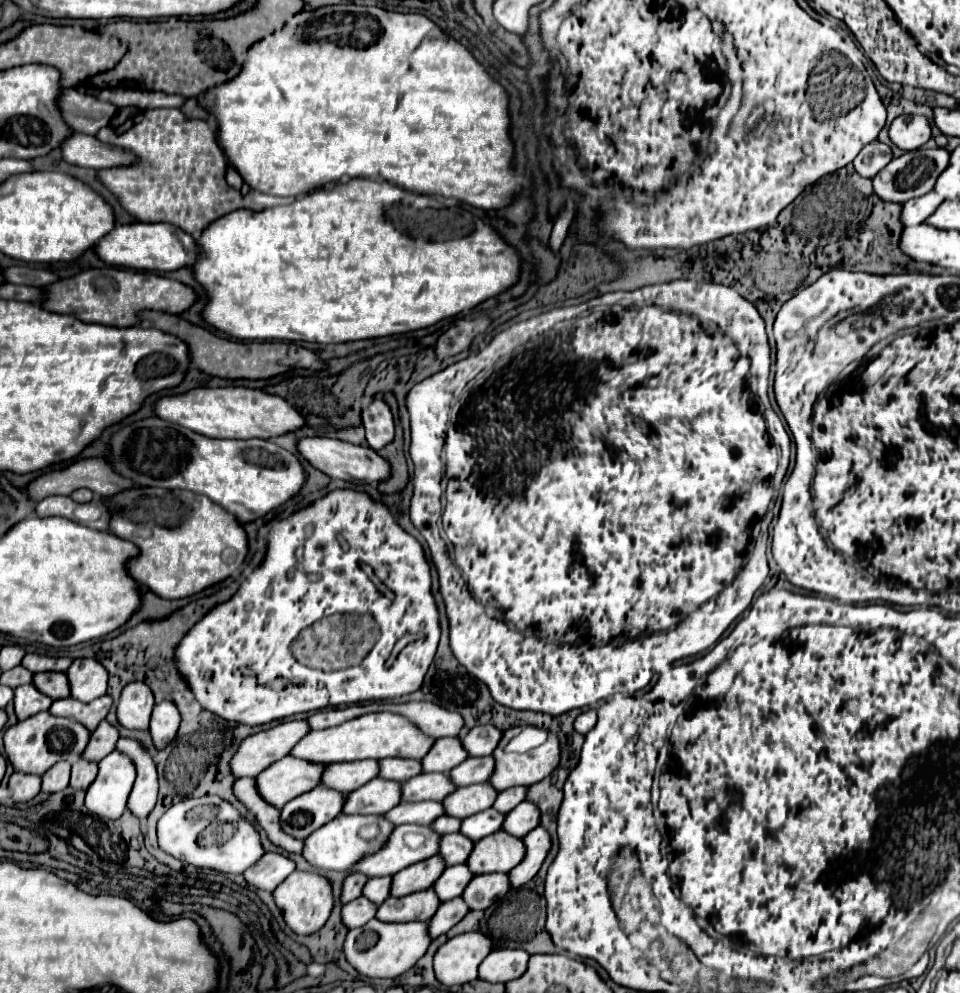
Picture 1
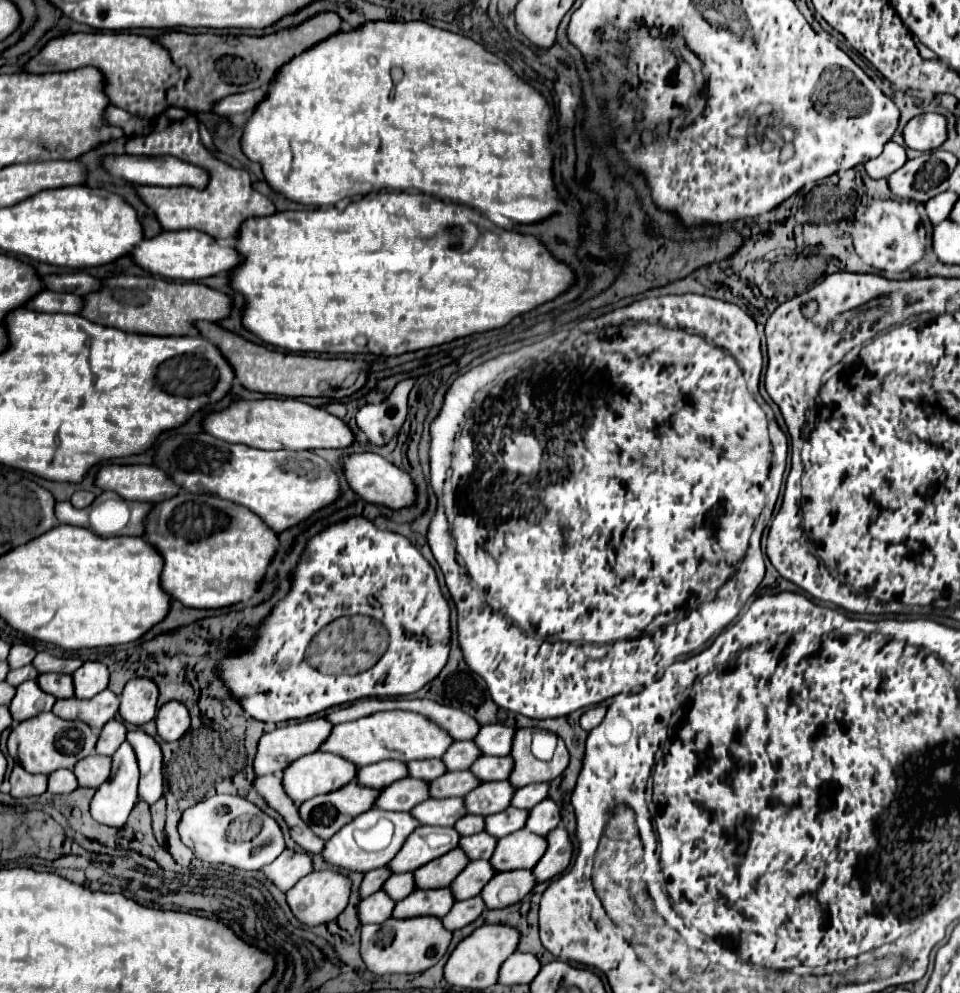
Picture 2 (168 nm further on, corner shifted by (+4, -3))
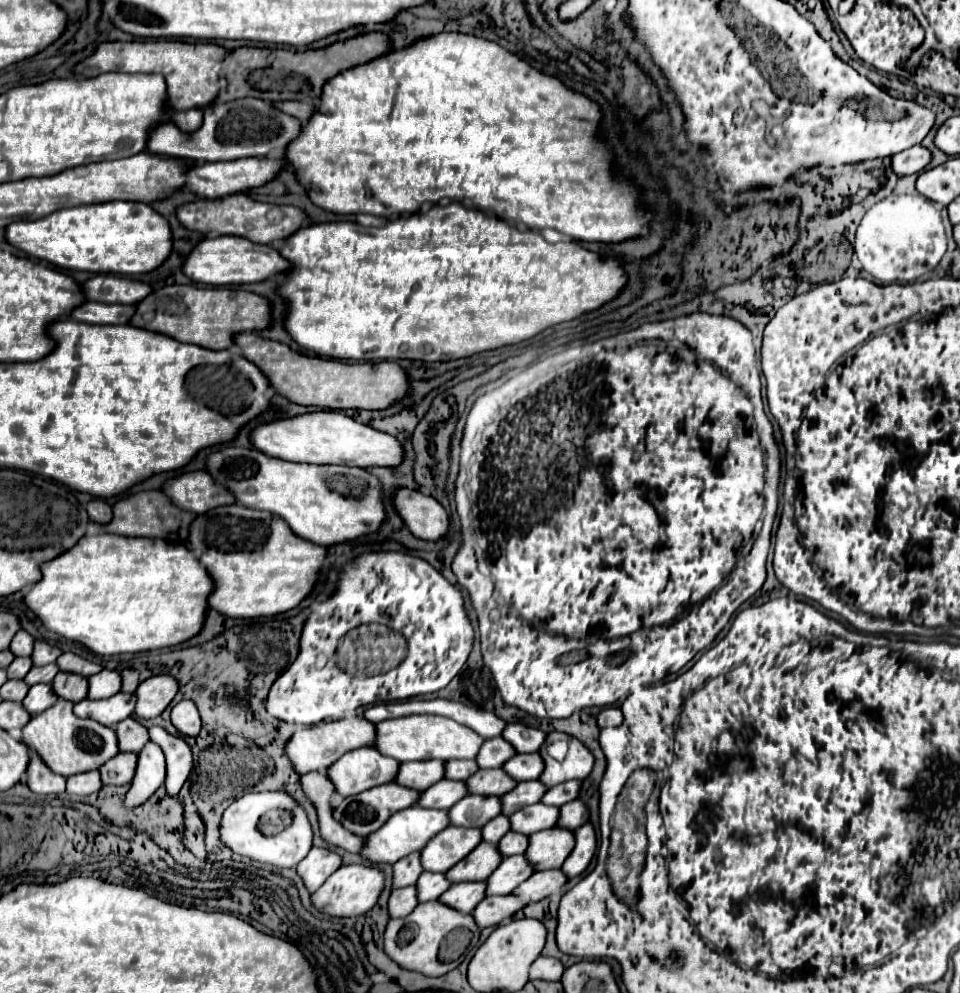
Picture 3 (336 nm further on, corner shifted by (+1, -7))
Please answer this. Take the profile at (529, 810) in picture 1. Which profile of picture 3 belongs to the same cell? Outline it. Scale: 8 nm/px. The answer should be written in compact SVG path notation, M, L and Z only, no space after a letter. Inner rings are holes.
M571 801L567 805L561 807L561 817L559 817L559 827L569 827L569 829L575 829L575 827L581 827L583 823L587 823L589 819L589 809L583 801Z

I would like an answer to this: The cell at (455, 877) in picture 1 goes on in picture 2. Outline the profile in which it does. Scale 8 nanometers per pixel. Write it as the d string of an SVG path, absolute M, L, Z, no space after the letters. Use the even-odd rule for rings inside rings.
M470 861L460 875L448 885L452 887L452 895L456 895L456 901L476 897L480 889L488 883L488 879L494 875L494 869L490 867L488 861Z

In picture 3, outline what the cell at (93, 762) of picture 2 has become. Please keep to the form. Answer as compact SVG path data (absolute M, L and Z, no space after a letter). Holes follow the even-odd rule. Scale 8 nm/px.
M119 753L109 759L99 771L103 785L125 785L135 777L135 759L137 753Z

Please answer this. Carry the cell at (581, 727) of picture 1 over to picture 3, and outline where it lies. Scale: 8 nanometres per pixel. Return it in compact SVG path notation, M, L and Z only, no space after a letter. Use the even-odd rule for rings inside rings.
M605 707L597 715L597 723L599 723L599 727L615 727L615 725L623 723L623 713L619 707Z

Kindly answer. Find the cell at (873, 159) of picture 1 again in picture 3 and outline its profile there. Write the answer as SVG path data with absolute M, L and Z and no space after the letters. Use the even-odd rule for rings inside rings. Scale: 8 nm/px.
M915 145L911 149L905 149L897 155L893 155L893 171L897 175L911 175L921 173L931 163L931 149L923 145Z

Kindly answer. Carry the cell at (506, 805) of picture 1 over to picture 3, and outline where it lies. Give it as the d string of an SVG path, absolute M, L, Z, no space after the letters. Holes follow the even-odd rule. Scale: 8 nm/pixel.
M567 781L567 783L561 783L553 789L549 789L541 803L547 803L547 805L563 805L563 803L569 803L569 801L575 801L579 797L579 791L581 791L581 783L579 781Z

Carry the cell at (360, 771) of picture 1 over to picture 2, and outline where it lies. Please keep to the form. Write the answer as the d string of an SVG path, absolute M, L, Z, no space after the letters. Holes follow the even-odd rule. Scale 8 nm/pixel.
M384 761L384 763L372 763L368 767L360 767L356 773L356 783L382 789L402 777L408 777L408 771L402 761Z

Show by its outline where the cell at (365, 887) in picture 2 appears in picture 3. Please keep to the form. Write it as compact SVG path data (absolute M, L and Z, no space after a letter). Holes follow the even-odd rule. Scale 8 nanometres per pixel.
M415 851L403 859L399 859L393 865L393 887L407 887L407 885L415 885L415 879L419 879L419 875L423 873L423 867L419 863L419 855L421 851Z

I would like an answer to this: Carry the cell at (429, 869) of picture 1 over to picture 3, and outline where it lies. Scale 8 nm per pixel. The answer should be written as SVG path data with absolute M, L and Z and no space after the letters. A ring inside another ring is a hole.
M479 843L479 847L471 851L471 855L467 855L461 863L447 871L447 879L451 879L453 883L485 881L487 875L491 875L491 871L495 871L495 867L499 867L501 861L503 857L499 855L497 845Z

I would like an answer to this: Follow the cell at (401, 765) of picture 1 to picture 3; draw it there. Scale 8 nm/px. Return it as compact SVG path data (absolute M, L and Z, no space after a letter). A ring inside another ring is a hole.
M457 759L457 761L449 761L445 767L445 777L447 779L455 779L455 781L465 781L469 779L475 771L479 769L479 765L473 759Z

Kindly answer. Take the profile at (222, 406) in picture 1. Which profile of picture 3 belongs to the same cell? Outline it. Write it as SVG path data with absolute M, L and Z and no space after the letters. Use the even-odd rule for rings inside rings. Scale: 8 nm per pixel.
M315 411L291 419L259 425L251 435L253 445L269 457L295 463L347 465L347 467L397 467L403 463L403 445L393 435L357 423L341 411Z

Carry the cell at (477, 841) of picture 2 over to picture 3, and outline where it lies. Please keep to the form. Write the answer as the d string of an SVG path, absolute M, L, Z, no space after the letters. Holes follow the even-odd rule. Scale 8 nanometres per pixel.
M509 831L499 841L499 851L503 857L507 855L521 855L527 851L527 835L519 835L517 831Z

